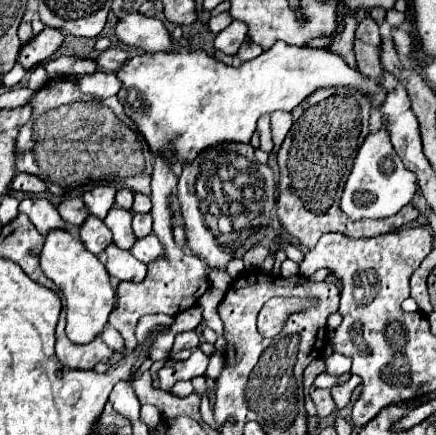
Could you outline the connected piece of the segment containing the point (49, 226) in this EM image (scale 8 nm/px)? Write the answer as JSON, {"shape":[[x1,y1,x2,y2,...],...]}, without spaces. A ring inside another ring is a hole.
{"shape":[[27,197,21,201,19,211,31,219,31,223,41,231,41,235,47,235,53,229,67,229,67,223,47,199]]}

